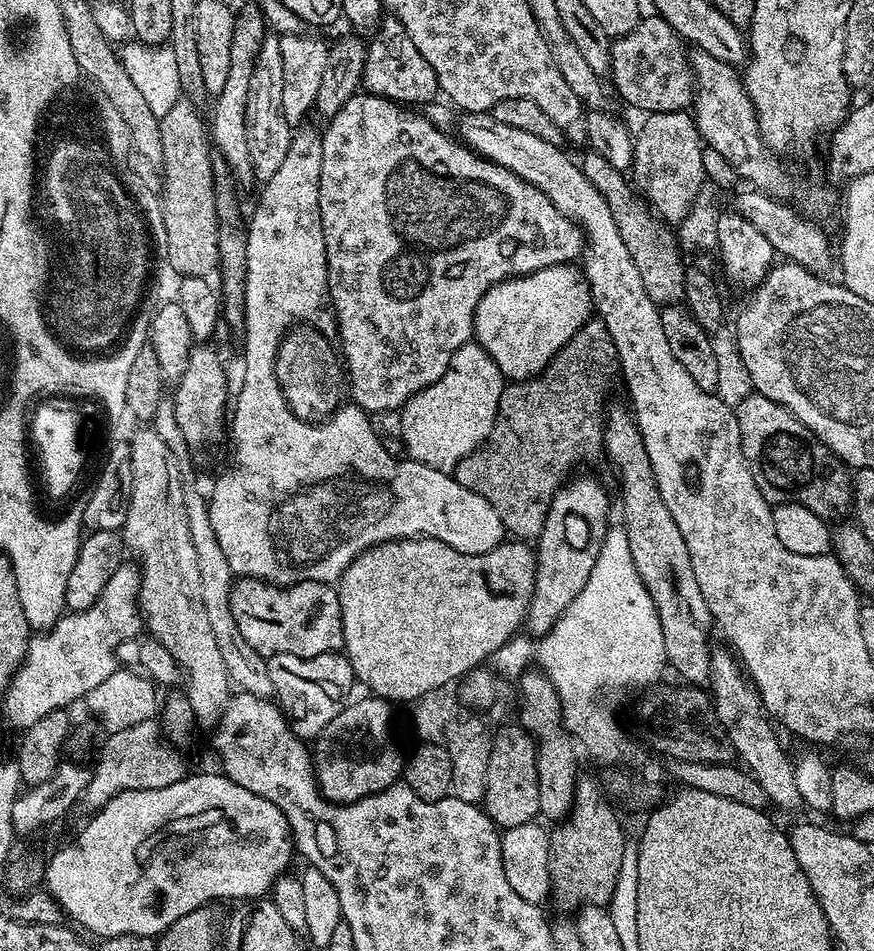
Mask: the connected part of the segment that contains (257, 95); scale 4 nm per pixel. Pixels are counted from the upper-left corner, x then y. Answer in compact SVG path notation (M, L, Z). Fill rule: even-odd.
M265 37L259 48L255 66L251 70L249 91L246 93L246 142L247 153L251 156L253 177L257 177L260 182L269 180L274 176L275 171L282 166L282 161L286 158L289 150L289 143L292 140L292 126L286 122L282 112L282 91L285 90L285 74L283 73L283 61L280 41L277 37Z

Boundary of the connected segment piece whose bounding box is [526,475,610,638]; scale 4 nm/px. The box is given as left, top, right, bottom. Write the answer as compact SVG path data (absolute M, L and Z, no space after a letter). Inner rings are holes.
M575 476L554 494L546 522L534 544L536 577L526 628L536 638L548 635L566 606L578 598L582 586L586 586L586 578L590 578L590 570L594 570L598 562L598 554L610 527L607 490L588 476Z

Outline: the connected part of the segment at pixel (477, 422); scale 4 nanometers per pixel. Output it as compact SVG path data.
M469 342L463 344L450 358L450 366L438 382L426 386L418 394L414 394L399 409L400 436L404 439L404 448L411 459L431 468L437 468L440 472L451 473L462 458L466 458L479 444L490 434L490 430L496 421L498 414L498 402L502 398L506 378L498 370L494 358L490 358L487 350L481 344Z

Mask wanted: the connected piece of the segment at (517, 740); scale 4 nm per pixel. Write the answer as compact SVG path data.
M512 722L505 728L495 729L490 766L486 766L486 794L482 807L500 830L522 826L540 816L536 739L520 727L519 723Z

